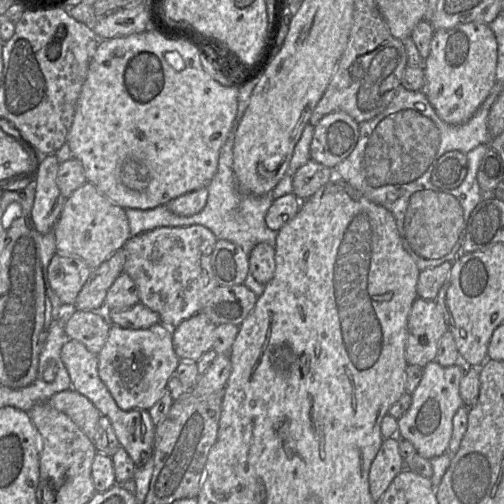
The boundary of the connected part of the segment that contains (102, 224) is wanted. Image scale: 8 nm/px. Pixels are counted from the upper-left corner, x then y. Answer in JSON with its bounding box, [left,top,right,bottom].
[54,182,131,270]

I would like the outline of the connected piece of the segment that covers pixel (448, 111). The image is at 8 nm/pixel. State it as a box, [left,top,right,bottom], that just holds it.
[421,22,497,125]

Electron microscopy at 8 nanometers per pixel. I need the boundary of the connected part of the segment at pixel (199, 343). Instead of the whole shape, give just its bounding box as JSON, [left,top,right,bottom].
[171,313,216,362]

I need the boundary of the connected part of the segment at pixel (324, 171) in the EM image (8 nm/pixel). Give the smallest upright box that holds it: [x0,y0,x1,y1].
[292,159,333,201]

